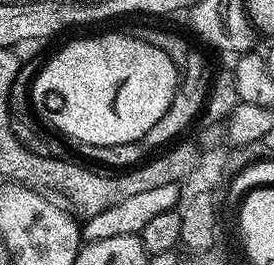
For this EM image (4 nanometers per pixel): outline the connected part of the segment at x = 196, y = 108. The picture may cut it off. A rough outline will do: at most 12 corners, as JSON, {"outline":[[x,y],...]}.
{"outline":[[165,29],[144,34],[167,51],[177,90],[167,115],[137,141],[154,151],[200,118],[211,88],[204,55]]}

